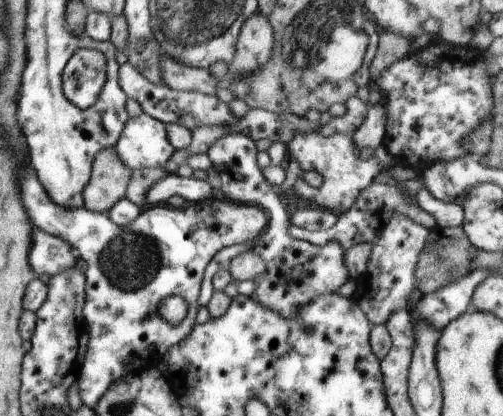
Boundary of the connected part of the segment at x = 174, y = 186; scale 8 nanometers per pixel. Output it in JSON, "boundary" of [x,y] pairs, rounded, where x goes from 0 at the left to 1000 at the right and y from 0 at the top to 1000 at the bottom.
{"boundary":[[[336,413],[336,423],[328,423],[324,433],[316,433],[312,442],[304,442],[296,452],[296,462],[288,466],[292,490],[316,490],[336,481],[340,471],[356,471],[364,476],[372,490],[400,490],[400,486],[419,486],[427,481],[423,466],[423,447],[412,433],[400,428],[384,428],[384,423],[364,423],[352,428]]]}

